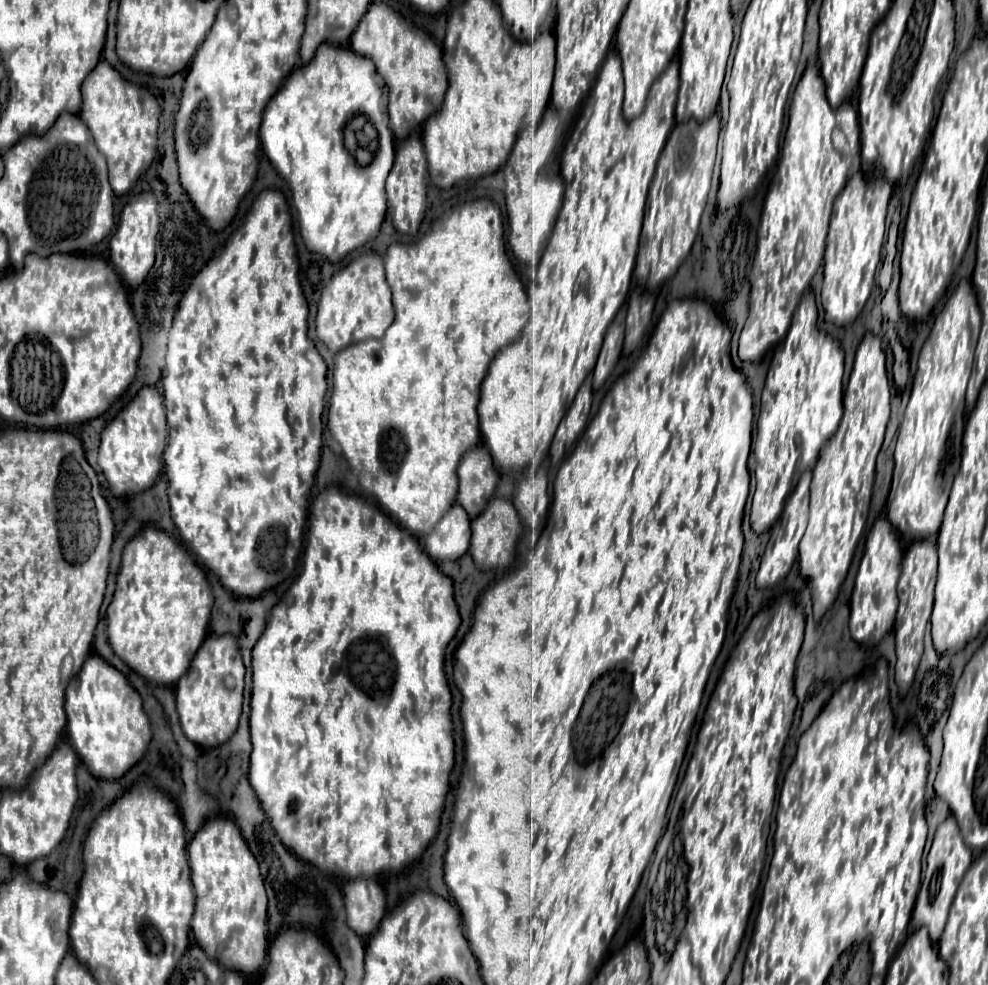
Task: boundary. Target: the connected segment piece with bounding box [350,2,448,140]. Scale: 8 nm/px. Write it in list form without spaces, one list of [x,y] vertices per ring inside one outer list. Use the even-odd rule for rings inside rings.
[[[372,2],[364,18],[360,20],[350,44],[356,54],[374,62],[376,72],[384,78],[390,90],[388,116],[390,130],[394,132],[396,140],[404,140],[414,130],[420,130],[424,122],[440,110],[444,90],[448,88],[446,68],[442,62],[442,50],[426,32],[408,24],[390,6]]]

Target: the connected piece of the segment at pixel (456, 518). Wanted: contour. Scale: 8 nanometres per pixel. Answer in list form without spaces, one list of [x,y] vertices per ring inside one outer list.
[[[454,504],[424,538],[424,550],[434,562],[458,560],[470,544],[470,518],[460,504]]]

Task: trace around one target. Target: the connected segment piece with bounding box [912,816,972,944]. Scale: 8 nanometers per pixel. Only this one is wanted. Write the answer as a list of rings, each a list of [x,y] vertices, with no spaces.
[[[948,816],[936,830],[930,854],[928,854],[928,868],[922,880],[922,888],[918,892],[916,898],[916,908],[914,908],[914,916],[912,916],[912,928],[928,928],[930,932],[930,940],[932,944],[936,944],[940,940],[940,934],[944,932],[946,920],[948,920],[948,912],[950,912],[950,904],[954,900],[954,894],[968,870],[968,866],[972,864],[972,850],[964,844],[962,832],[958,828],[958,822],[954,816]]]

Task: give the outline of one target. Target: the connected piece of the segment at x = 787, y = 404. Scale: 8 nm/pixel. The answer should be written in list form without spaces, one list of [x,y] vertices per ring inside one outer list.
[[[806,292],[794,312],[792,326],[788,330],[786,340],[776,348],[774,358],[770,362],[766,386],[762,392],[762,407],[760,418],[758,418],[758,438],[754,446],[754,456],[756,456],[756,492],[752,498],[752,530],[756,534],[768,532],[772,524],[780,518],[784,502],[796,488],[796,482],[800,480],[800,474],[804,470],[812,470],[822,446],[836,434],[840,418],[842,418],[842,376],[844,376],[844,352],[838,340],[830,338],[816,326],[818,320],[818,308],[816,308],[816,298],[812,292]]]

